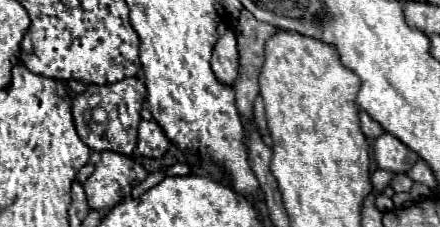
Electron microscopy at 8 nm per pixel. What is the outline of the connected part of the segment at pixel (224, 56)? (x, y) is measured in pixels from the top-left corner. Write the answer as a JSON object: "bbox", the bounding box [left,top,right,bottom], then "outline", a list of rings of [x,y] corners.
{"bbox":[211,28,239,86],"outline":[[[227,28],[225,34],[217,40],[217,44],[213,48],[213,60],[211,60],[211,68],[223,84],[231,86],[237,80],[237,76],[239,76],[237,58],[239,58],[237,38],[235,38],[233,28]]]}

